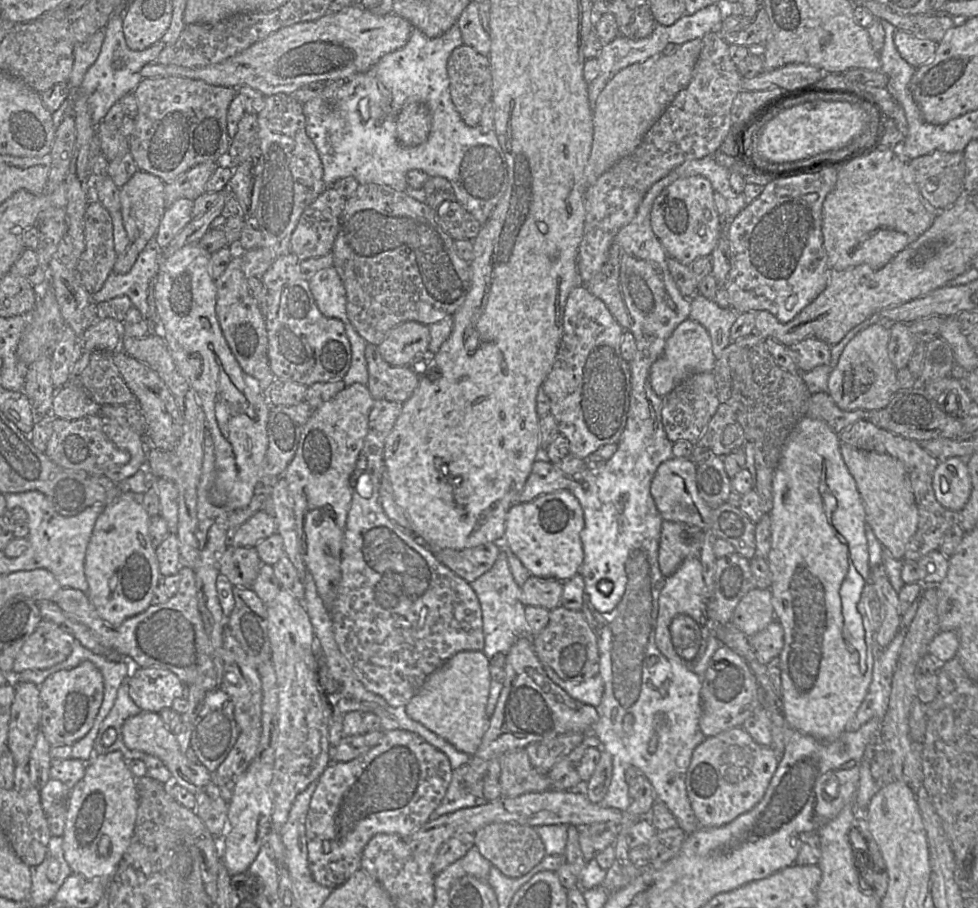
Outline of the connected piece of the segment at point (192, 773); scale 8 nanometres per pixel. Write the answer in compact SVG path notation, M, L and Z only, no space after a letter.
M141 711L139 714L127 718L122 725L124 744L132 750L139 750L158 757L172 774L172 783L186 788L193 795L205 785L212 782L212 773L201 763L192 763L182 753L174 735L166 726L159 713Z

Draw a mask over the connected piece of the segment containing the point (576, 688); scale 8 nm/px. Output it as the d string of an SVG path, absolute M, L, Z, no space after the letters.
M543 665L543 669L548 678L573 699L595 708L601 703L604 692L604 682L599 674L580 683L562 680L548 666Z

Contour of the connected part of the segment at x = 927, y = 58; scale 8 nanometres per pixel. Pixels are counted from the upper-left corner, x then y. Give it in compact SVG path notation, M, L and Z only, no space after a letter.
M899 29L894 35L894 42L900 55L914 68L930 62L938 46L938 43L930 39Z

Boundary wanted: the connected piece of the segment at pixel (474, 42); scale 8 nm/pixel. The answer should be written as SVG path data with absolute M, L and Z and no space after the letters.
M471 1L457 20L463 44L472 47L478 53L489 56L490 35L481 24L479 8L475 1Z

